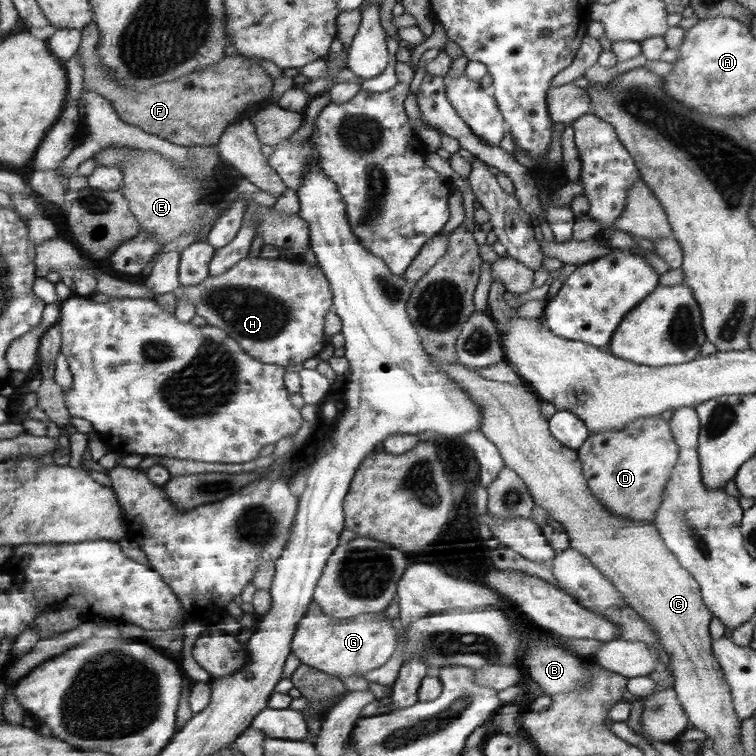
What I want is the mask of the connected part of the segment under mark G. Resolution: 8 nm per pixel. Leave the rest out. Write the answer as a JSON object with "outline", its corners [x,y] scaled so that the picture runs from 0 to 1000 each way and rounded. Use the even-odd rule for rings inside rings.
{"outline":[[[413,791],[402,817],[393,828],[385,860],[398,878],[417,884],[442,897],[455,894],[480,896],[484,889],[511,878],[524,862],[525,828],[503,811],[479,811],[458,820],[443,819],[426,810],[425,802]]]}

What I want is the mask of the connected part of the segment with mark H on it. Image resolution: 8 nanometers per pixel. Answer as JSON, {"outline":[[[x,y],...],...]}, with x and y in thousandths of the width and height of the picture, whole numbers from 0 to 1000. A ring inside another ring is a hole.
{"outline":[[[325,340],[316,344],[304,357],[299,358],[291,365],[276,365],[265,376],[259,378],[239,378],[233,384],[235,389],[235,396],[241,393],[246,396],[250,401],[254,401],[259,406],[259,415],[271,421],[272,429],[278,431],[288,431],[294,437],[300,438],[306,444],[313,448],[315,454],[329,466],[337,475],[343,475],[347,479],[357,480],[358,483],[368,484],[385,484],[390,481],[399,481],[407,474],[415,474],[418,468],[431,458],[431,444],[430,444],[430,426],[431,417],[440,410],[440,382],[437,378],[435,369],[431,368],[430,358],[425,353],[411,352],[409,348],[396,345],[396,343],[388,343],[380,345],[377,343],[356,343],[348,340]]]}

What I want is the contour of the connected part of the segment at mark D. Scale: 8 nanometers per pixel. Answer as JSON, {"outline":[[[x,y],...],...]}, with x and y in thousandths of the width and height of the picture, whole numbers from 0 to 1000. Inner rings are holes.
{"outline":[[[872,549],[847,553],[828,567],[780,573],[778,583],[763,601],[780,648],[790,655],[802,675],[817,685],[864,692],[874,672],[890,616],[901,603],[901,590],[892,582],[888,567],[885,558]]]}

